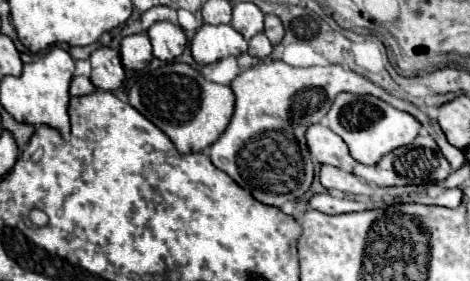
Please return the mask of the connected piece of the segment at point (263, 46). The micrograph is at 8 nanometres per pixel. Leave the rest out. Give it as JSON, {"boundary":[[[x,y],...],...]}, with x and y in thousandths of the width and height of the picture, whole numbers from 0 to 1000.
{"boundary":[[[545,121],[540,135],[532,135],[528,149],[528,192],[545,199],[545,206],[566,206],[579,185],[579,157],[566,135],[566,121]]]}

